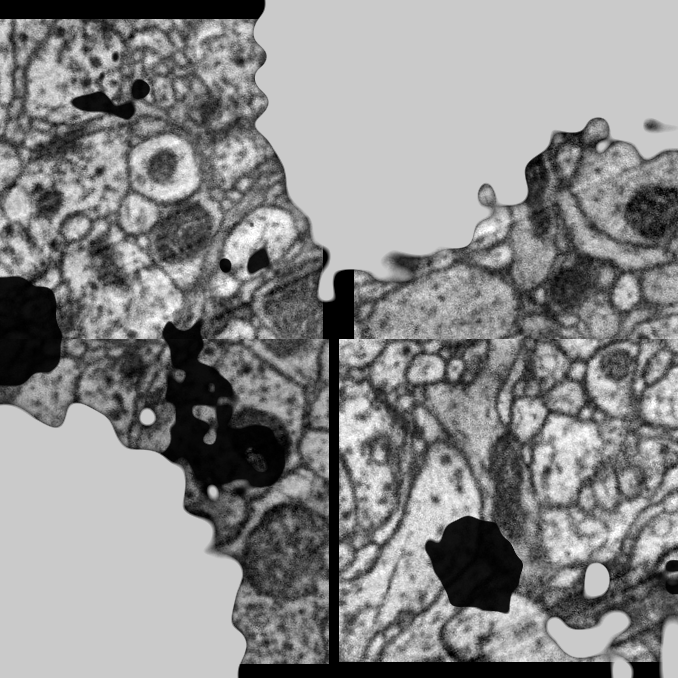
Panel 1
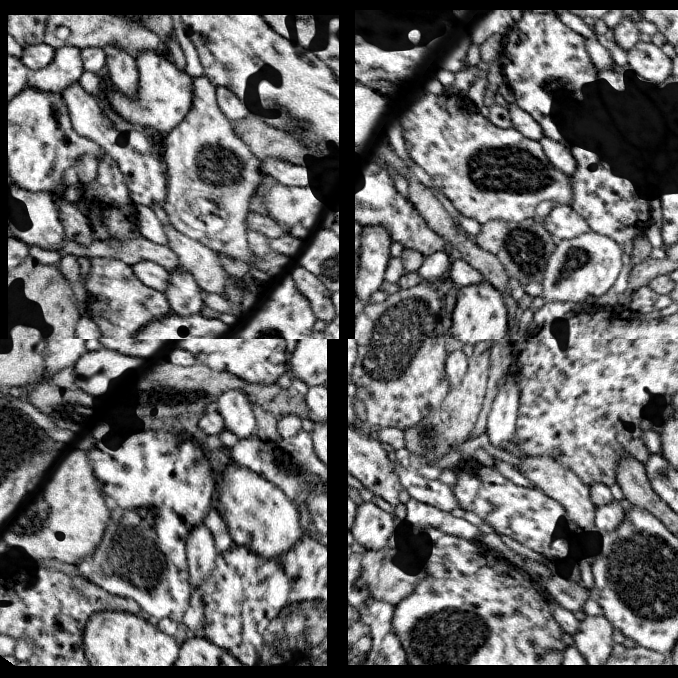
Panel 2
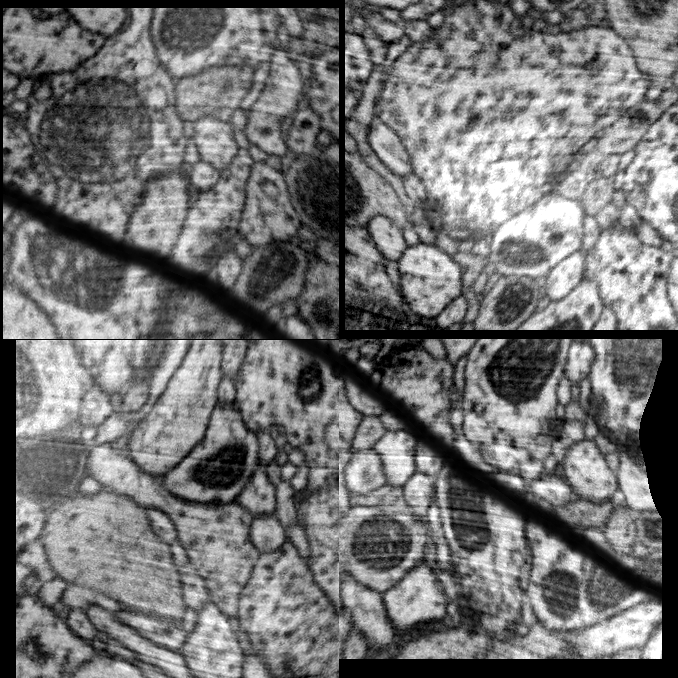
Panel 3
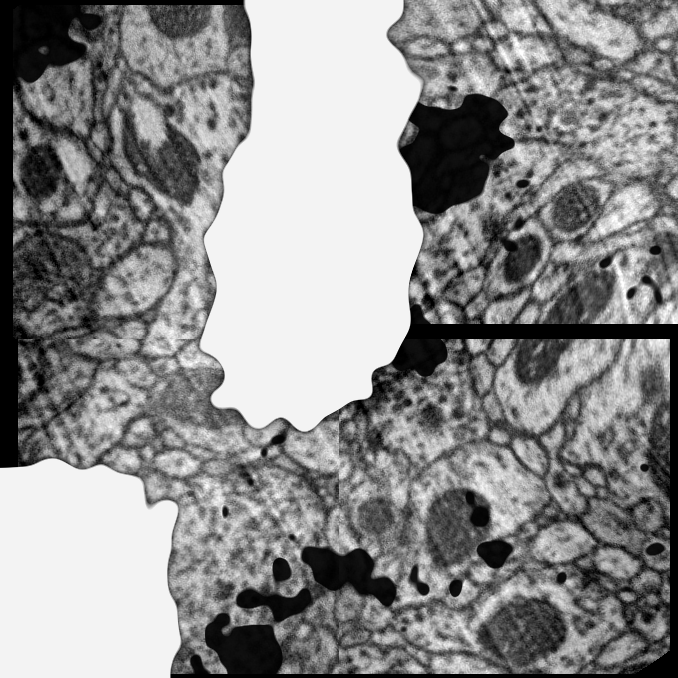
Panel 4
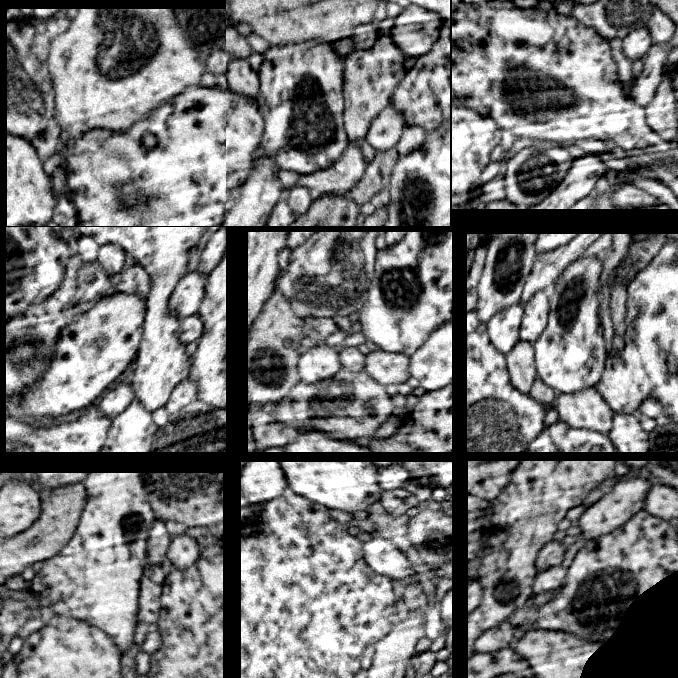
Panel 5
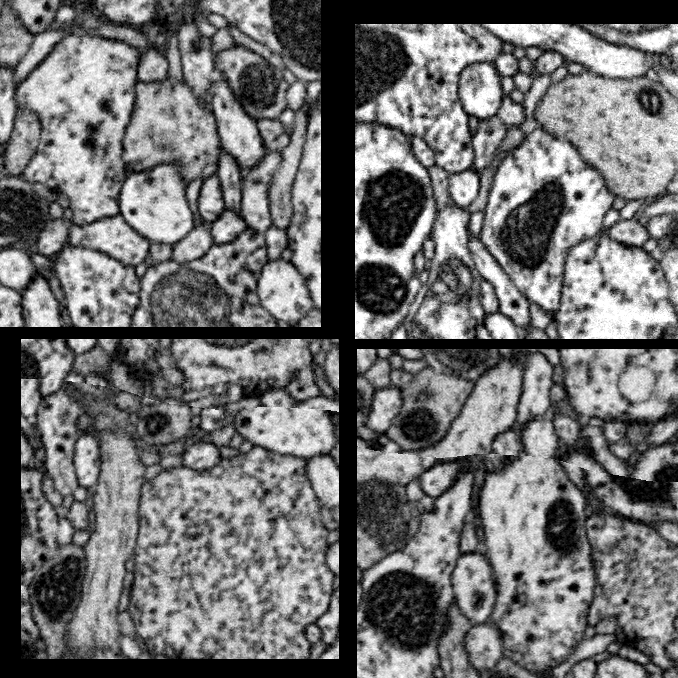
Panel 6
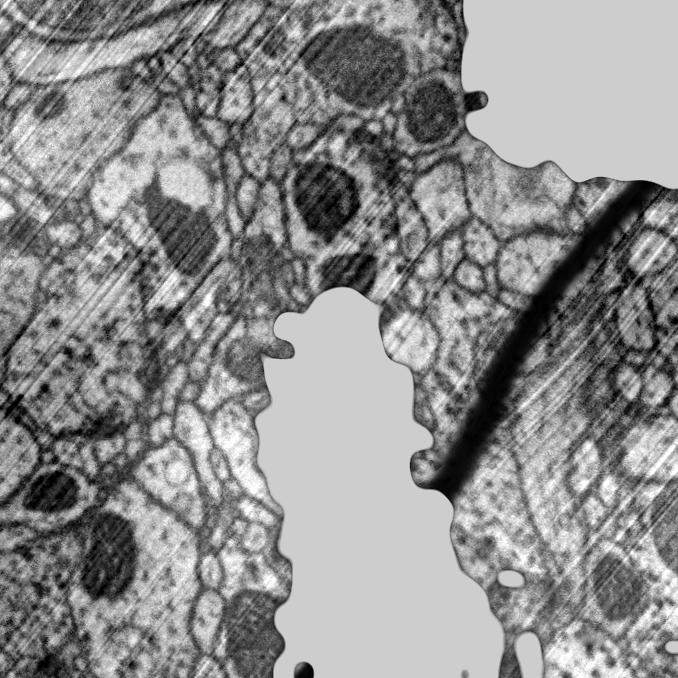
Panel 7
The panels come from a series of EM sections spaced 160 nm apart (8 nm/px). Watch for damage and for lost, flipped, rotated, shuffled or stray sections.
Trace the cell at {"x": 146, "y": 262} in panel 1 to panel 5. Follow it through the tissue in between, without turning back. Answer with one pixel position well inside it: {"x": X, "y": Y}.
{"x": 559, "y": 469}

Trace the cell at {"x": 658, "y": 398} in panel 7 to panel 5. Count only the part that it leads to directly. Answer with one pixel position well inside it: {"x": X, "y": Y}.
{"x": 547, "y": 580}

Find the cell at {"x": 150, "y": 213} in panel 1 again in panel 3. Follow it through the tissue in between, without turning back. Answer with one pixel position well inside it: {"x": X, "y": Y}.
{"x": 561, "y": 279}

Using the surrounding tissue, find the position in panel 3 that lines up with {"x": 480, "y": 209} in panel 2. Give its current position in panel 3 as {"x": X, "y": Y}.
{"x": 472, "y": 353}

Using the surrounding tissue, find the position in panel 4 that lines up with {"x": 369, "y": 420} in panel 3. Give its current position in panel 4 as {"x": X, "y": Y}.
{"x": 471, "y": 303}

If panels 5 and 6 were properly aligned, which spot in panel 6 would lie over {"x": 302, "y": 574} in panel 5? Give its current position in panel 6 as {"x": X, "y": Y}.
{"x": 243, "y": 516}

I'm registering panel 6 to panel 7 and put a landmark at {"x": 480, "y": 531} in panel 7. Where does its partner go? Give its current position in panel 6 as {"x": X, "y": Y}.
{"x": 181, "y": 545}

